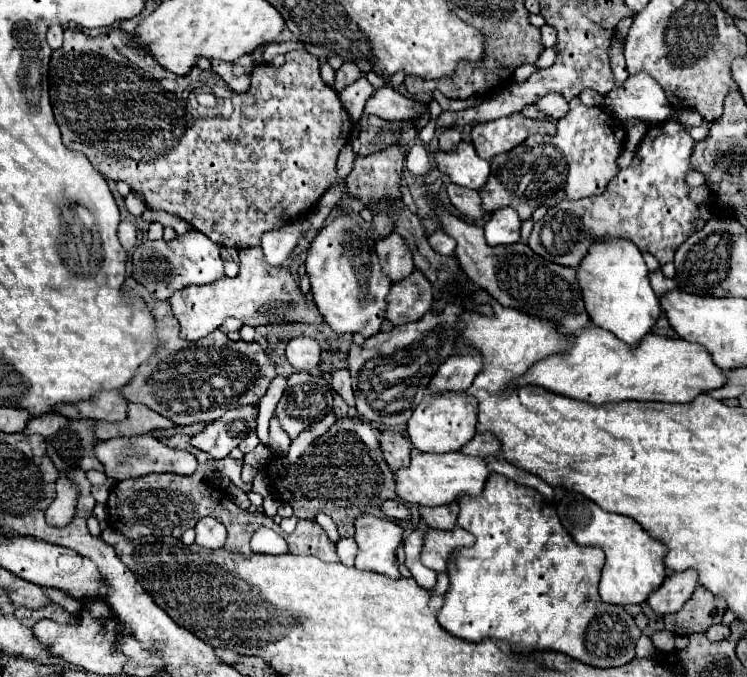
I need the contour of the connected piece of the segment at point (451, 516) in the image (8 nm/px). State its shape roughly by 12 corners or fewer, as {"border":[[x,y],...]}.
{"border":[[457,503],[419,507],[431,529],[451,531],[457,523]]}

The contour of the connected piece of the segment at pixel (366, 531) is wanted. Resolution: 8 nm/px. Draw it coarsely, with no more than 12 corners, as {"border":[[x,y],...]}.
{"border":[[363,515],[355,523],[355,567],[391,579],[403,529]]}

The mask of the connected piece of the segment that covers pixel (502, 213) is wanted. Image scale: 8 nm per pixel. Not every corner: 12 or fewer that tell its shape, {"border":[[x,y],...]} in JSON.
{"border":[[497,209],[485,223],[489,247],[519,241],[513,209]]}

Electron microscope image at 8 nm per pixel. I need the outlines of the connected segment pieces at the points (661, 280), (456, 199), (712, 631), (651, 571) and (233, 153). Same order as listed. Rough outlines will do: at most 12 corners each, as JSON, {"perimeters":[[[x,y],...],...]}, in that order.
{"perimeters":[[[661,271],[649,273],[653,291],[661,297],[677,285]],[[449,185],[449,201],[467,217],[485,219],[481,197]],[[711,625],[709,641],[723,641],[729,637],[727,625]],[[567,491],[555,507],[575,543],[603,549],[599,595],[643,603],[667,547],[637,521]],[[65,29],[63,143],[223,247],[311,213],[353,123],[309,51],[235,93]]]}

